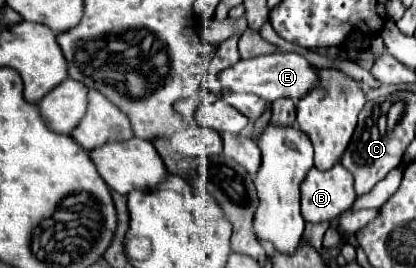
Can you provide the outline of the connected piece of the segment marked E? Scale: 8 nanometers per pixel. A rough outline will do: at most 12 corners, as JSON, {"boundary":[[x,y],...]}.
{"boundary":[[275,52],[217,74],[233,94],[299,100],[317,86],[305,56]]}

